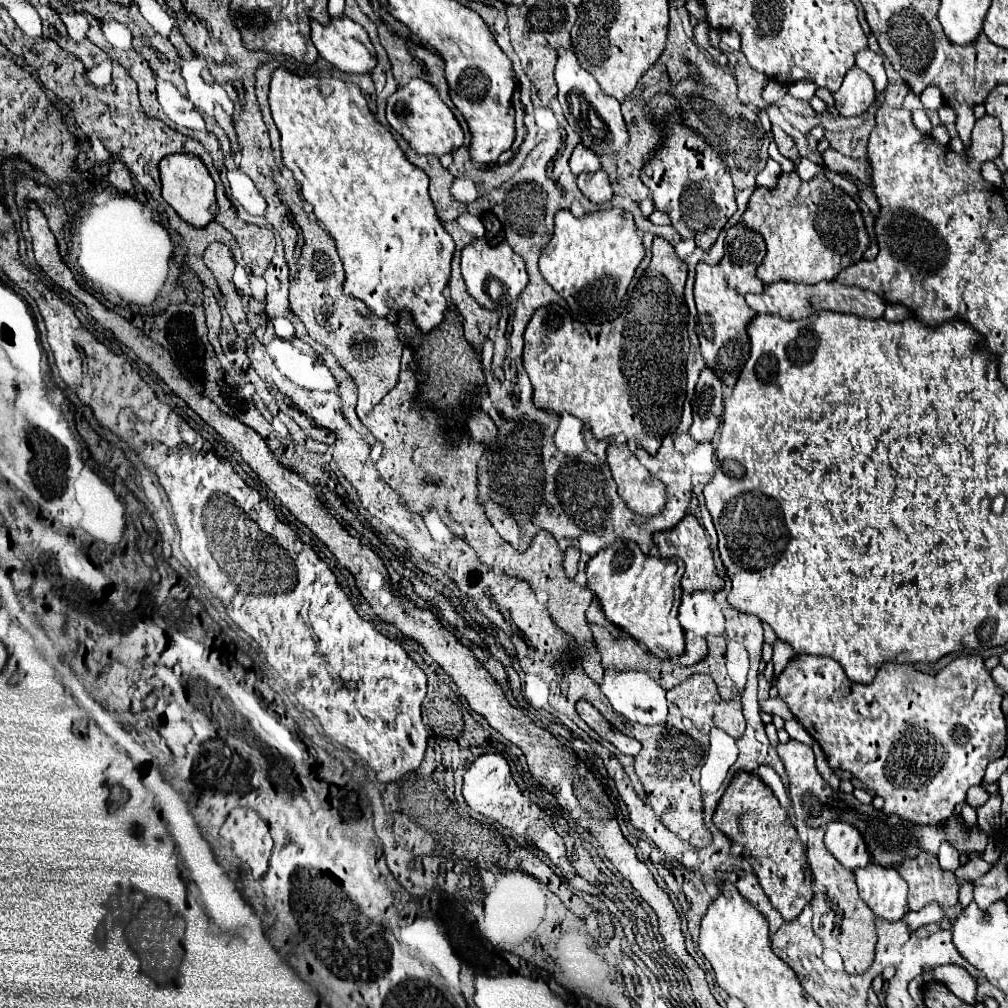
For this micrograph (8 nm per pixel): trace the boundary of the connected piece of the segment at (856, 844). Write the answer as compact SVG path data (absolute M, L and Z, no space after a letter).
M833 822L825 828L825 848L847 868L857 870L871 862L867 846L851 824L845 822Z

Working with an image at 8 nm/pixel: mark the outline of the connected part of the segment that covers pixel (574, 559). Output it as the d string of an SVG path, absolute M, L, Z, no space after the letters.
M569 546L565 550L565 560L563 560L563 566L565 566L569 578L573 578L577 574L577 562L579 562L579 550L575 546Z

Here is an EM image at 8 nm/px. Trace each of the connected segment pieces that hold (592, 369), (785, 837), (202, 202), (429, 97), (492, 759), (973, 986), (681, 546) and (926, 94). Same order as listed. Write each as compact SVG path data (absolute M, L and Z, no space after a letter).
M655 238L653 258L647 272L639 278L639 286L631 292L633 304L617 320L605 324L581 324L573 320L559 304L549 304L535 310L525 330L523 368L533 386L533 404L555 414L571 414L579 418L597 440L623 434L635 440L649 454L655 454L661 440L681 422L685 400L693 396L691 376L699 376L705 366L703 356L691 354L691 340L687 336L689 310L683 300L683 286L687 280L687 264L675 256L673 246Z
M737 772L717 804L713 822L731 842L743 846L743 858L751 864L761 888L783 920L795 920L813 898L811 872L805 864L805 846L769 786L753 772Z
M171 154L165 156L159 164L161 168L161 184L163 184L163 198L167 204L175 208L175 212L195 228L207 226L217 216L217 202L215 202L215 182L209 176L209 170L195 154Z
M413 78L409 84L399 86L387 100L389 124L419 152L419 154L451 154L463 144L463 130L455 114L443 104L437 90L421 78Z
M481 754L477 760L471 762L471 766L465 772L465 786L463 786L463 796L465 802L479 814L489 816L493 820L497 820L499 824L507 826L509 830L513 830L517 836L521 836L533 850L543 850L543 854L551 860L551 862L559 862L557 868L563 870L565 878L575 878L577 874L573 872L571 864L567 862L565 856L565 846L563 840L557 836L557 832L553 830L551 818L537 806L533 804L527 796L521 794L517 782L511 776L509 764L501 754Z
M939 966L933 970L935 980L943 982L957 998L961 998L967 1004L975 1004L977 1002L977 982L969 976L969 972L961 966Z
M687 514L675 528L667 532L653 534L653 542L659 548L661 558L681 558L685 562L685 574L681 578L683 592L697 592L697 590L713 590L719 592L725 586L725 580L717 576L715 564L713 564L713 552L709 546L709 538L703 530L703 526L697 522L695 516Z
M929 86L921 92L921 102L927 110L939 110L943 106L943 96L937 90L937 86Z

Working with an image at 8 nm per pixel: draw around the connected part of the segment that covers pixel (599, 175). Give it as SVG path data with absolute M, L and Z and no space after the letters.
M603 170L593 172L593 174L589 174L589 172L579 174L577 176L577 184L579 184L579 190L595 204L607 202L613 196L611 182L609 182L609 178L607 178L607 174Z

